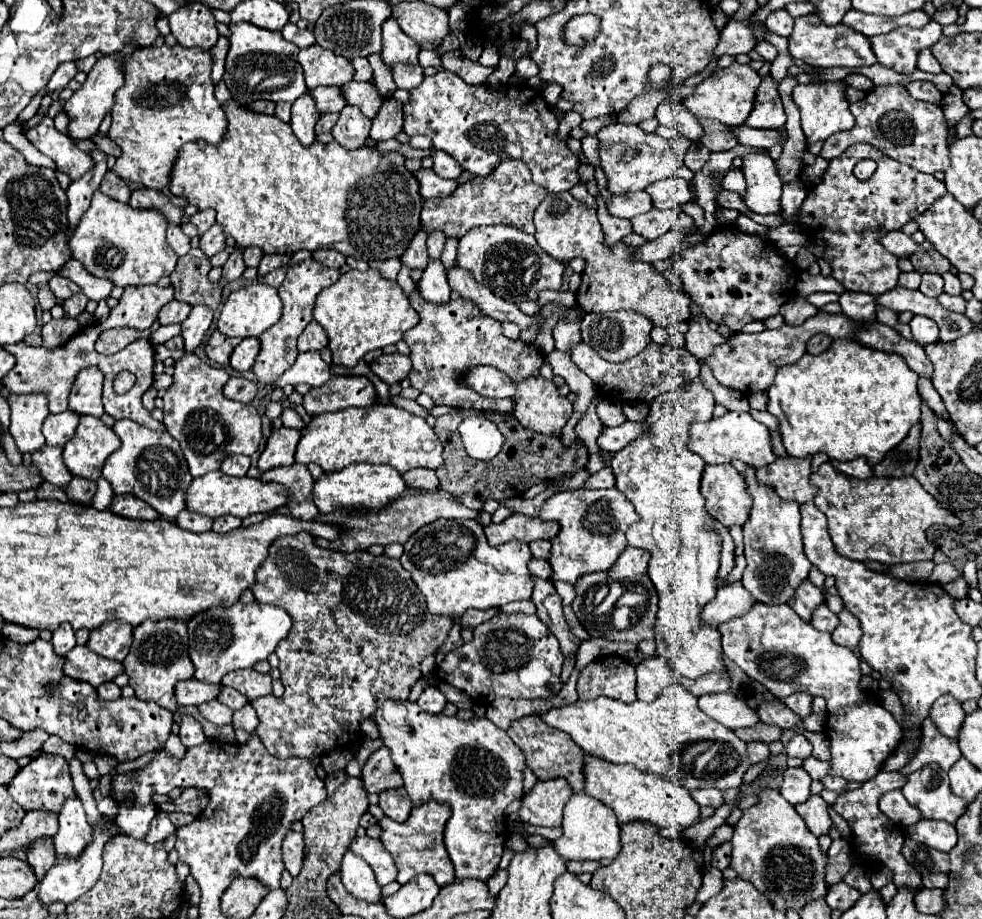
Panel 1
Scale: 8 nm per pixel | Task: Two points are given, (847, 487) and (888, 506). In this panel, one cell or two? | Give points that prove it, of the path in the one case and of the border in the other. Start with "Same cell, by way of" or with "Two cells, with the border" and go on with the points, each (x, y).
Same cell, by way of (850, 494), (884, 503)

